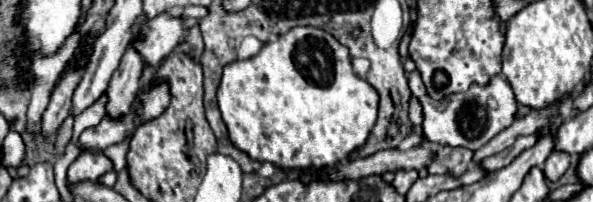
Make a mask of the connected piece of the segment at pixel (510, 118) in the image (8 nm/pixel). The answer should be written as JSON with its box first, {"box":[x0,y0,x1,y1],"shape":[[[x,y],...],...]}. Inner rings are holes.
{"box":[408,72,518,150],"shape":[[[412,72],[408,76],[408,84],[410,84],[412,96],[416,96],[420,100],[420,104],[422,104],[422,116],[424,116],[422,132],[424,132],[424,140],[426,142],[436,142],[440,146],[454,146],[454,148],[462,146],[462,148],[468,148],[468,150],[482,148],[498,132],[502,132],[508,126],[512,126],[512,122],[516,120],[516,114],[518,114],[518,102],[514,98],[512,86],[508,84],[508,80],[504,76],[494,76],[490,80],[490,84],[484,86],[484,88],[474,84],[468,92],[450,94],[450,96],[446,96],[442,100],[434,100],[426,92],[418,72]],[[488,100],[494,100],[496,104],[490,106]]]}

